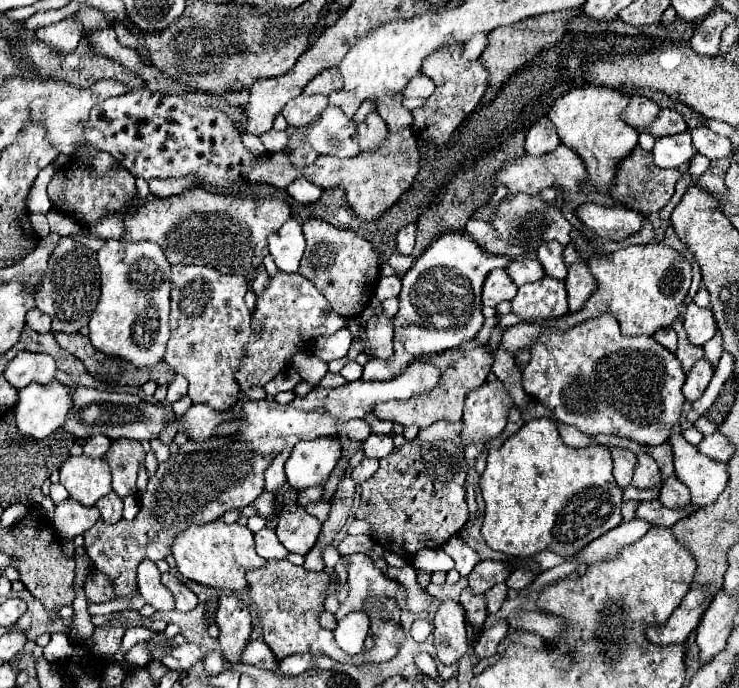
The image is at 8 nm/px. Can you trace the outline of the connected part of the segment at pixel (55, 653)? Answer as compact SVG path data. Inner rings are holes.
M54 633L52 641L44 647L44 659L48 663L58 663L64 657L72 655L72 641L66 633Z

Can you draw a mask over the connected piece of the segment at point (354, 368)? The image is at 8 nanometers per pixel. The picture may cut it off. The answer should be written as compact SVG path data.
M350 361L350 363L348 363L340 373L344 375L346 381L356 381L356 379L362 377L362 365L356 363L356 361Z

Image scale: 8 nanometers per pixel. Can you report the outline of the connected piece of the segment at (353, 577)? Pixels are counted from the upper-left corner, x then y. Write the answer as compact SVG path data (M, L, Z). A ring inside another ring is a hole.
M354 553L344 557L346 561L346 573L348 573L348 597L342 603L342 607L336 611L336 619L342 619L344 615L352 611L364 611L364 601L368 601L372 595L386 595L390 599L398 593L398 583L388 579L372 561L370 555Z

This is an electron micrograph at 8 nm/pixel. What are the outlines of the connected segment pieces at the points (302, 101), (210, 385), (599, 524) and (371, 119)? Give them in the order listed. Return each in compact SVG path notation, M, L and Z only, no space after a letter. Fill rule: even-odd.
M298 95L290 103L286 103L282 115L286 117L288 125L304 127L312 123L328 105L326 95Z
M174 265L170 279L170 339L164 361L188 379L192 403L208 403L218 411L230 409L240 395L234 371L246 353L250 335L250 311L244 303L248 283L242 275L224 275L200 265Z
M530 419L518 433L508 437L500 449L488 453L486 471L480 475L480 489L486 511L482 535L484 541L504 555L532 557L540 551L554 551L558 555L574 555L590 541L622 523L622 489L612 477L610 449L604 445L568 447L552 419Z
M372 111L364 123L358 125L358 141L360 141L360 151L376 151L382 141L388 135L388 127L384 119Z

